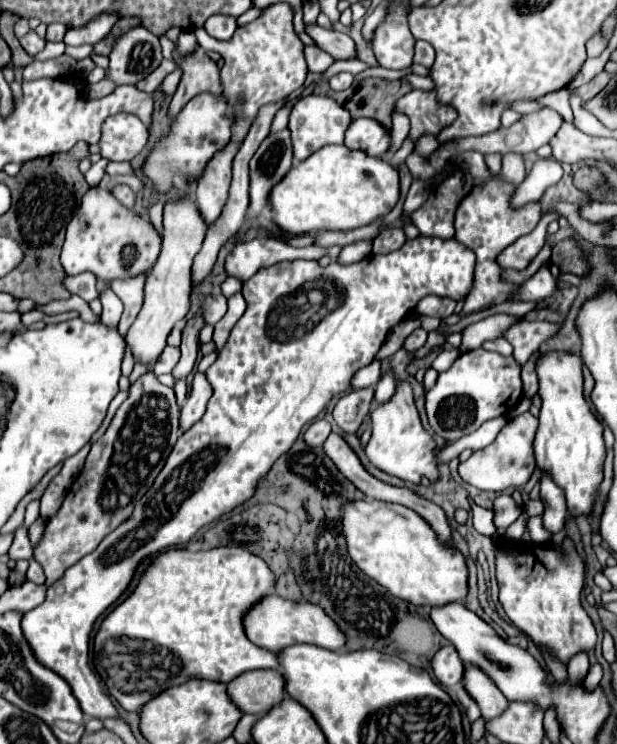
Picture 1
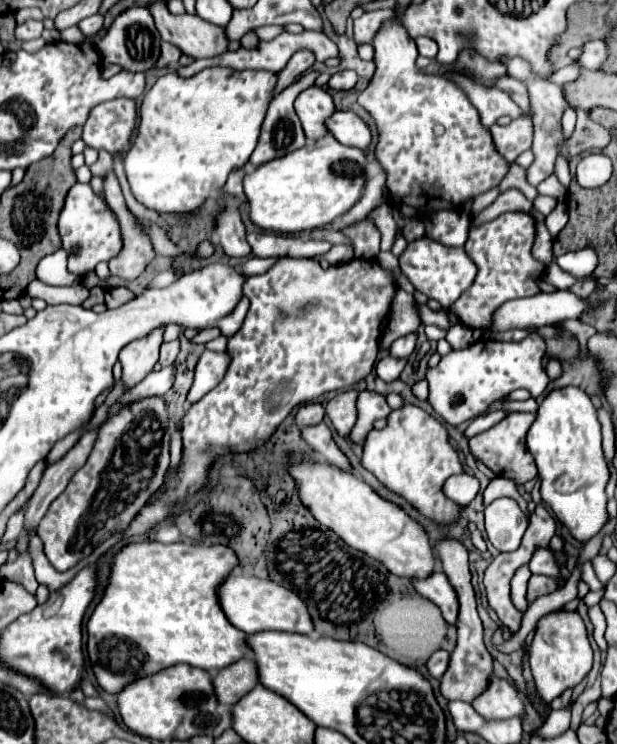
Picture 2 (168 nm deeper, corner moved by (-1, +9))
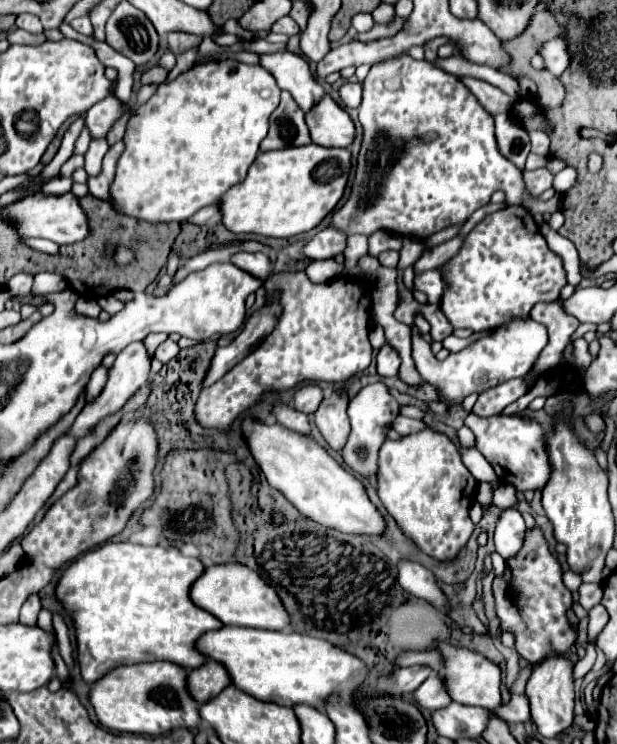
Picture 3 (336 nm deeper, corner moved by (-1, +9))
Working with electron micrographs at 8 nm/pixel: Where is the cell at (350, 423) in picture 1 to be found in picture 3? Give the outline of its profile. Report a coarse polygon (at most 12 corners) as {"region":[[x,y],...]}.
{"region":[[332,392],[314,414],[330,448],[350,434],[344,392]]}

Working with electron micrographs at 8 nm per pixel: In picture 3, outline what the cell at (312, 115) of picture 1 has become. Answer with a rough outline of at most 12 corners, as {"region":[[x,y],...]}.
{"region":[[292,52],[262,54],[260,64],[302,112],[326,94],[308,62]]}

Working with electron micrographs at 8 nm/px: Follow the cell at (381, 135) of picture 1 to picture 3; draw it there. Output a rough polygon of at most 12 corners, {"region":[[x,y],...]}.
{"region":[[330,96],[306,114],[312,142],[348,148],[352,118]]}

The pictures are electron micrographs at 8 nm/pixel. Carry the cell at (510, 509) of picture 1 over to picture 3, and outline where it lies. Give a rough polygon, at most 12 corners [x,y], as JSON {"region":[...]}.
{"region":[[518,510],[500,512],[494,530],[496,552],[514,556],[524,542]]}

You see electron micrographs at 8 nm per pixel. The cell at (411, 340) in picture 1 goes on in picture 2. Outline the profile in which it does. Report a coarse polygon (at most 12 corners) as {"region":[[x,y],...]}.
{"region":[[404,334],[390,344],[392,358],[408,358],[416,348],[416,334]]}

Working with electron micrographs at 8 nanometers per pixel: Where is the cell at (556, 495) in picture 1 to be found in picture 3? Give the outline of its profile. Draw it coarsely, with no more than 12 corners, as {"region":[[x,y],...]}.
{"region":[[538,526],[492,590],[502,630],[536,664],[570,650],[572,594]]}

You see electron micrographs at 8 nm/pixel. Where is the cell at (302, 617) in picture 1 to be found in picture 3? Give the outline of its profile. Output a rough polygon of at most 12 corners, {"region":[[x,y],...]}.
{"region":[[244,564],[206,568],[192,602],[226,626],[290,630],[278,592]]}

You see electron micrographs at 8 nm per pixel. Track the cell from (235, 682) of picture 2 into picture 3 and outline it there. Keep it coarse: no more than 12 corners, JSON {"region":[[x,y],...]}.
{"region":[[220,662],[188,672],[190,692],[200,704],[230,686]]}

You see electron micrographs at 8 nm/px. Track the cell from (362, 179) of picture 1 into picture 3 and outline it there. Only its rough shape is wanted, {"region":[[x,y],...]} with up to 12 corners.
{"region":[[350,150],[262,152],[220,198],[234,234],[292,238],[342,200]]}

